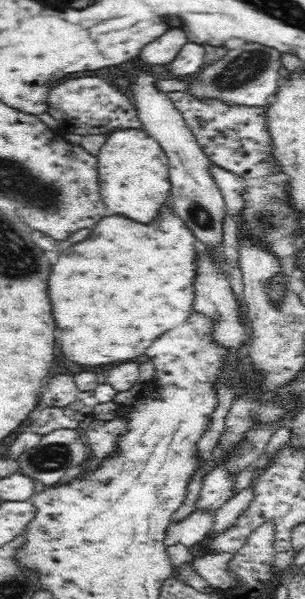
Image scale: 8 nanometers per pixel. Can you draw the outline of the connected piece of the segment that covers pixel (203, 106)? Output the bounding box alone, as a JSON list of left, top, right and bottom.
[167,91,281,180]

